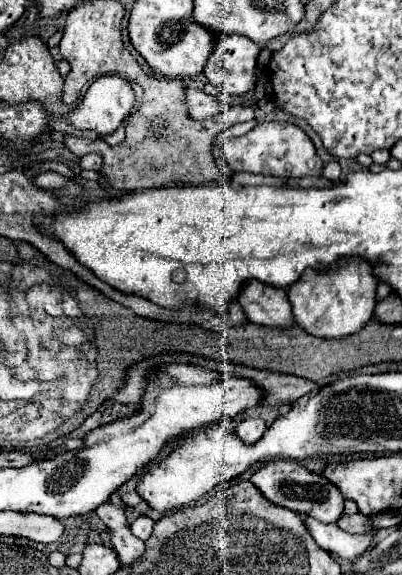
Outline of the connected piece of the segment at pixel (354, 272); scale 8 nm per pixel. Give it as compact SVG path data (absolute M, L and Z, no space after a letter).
M341 260L327 274L307 270L303 278L287 290L287 296L293 306L297 324L307 334L317 338L343 338L359 332L373 318L377 304L375 290L377 278L373 278L371 268L365 260Z

